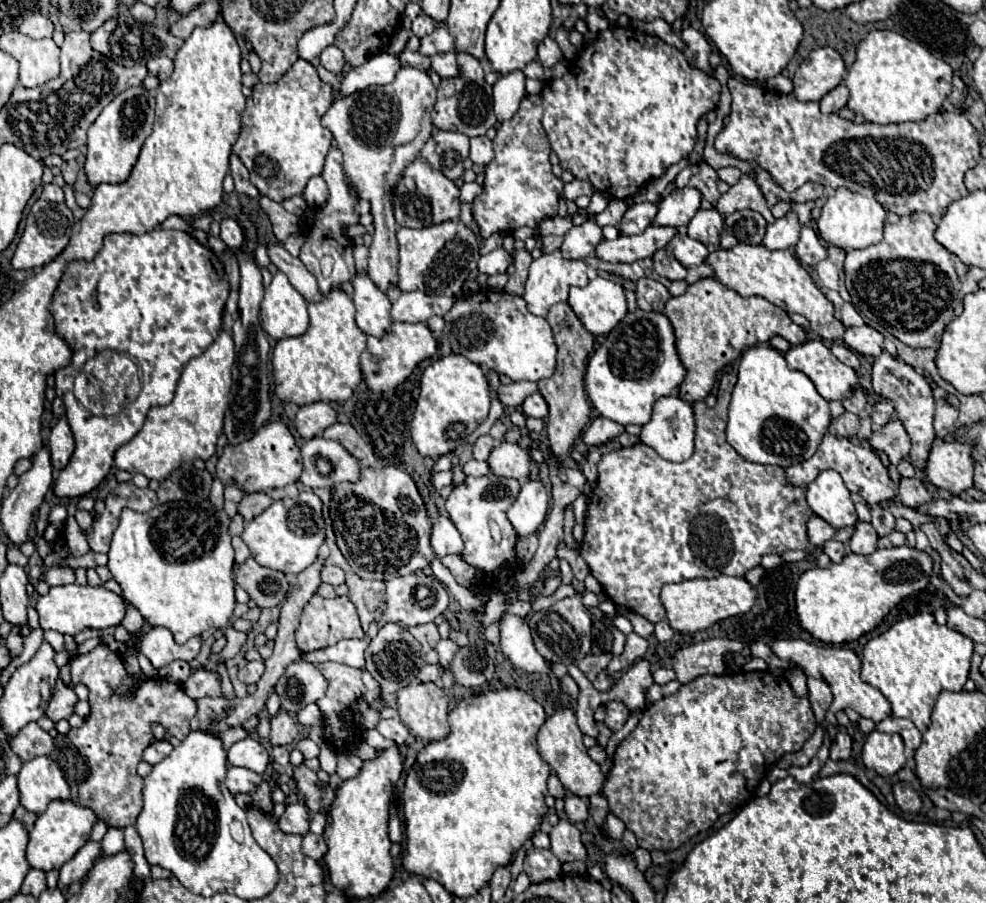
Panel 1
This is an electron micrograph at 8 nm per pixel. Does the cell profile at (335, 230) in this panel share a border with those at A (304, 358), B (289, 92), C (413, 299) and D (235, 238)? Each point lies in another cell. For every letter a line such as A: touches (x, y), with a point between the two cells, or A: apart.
A: touches (331, 290)
B: touches (324, 161)
C: apart
D: apart

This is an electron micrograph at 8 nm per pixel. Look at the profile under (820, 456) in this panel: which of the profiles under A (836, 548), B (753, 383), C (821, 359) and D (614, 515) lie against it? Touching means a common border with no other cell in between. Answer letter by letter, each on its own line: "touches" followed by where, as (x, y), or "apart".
A: apart
B: touches (810, 456)
C: apart
D: touches (790, 482)

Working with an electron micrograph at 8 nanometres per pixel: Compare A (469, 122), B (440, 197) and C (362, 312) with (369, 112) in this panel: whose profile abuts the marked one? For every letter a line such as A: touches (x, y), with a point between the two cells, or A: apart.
A: touches (433, 108)
B: touches (395, 187)
C: touches (375, 282)

